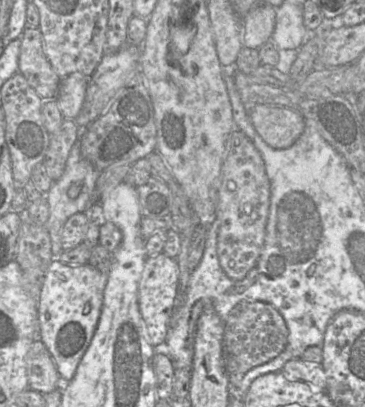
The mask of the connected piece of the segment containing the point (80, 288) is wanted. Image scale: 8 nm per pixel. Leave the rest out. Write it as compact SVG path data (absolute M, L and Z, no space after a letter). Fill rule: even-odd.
M54 258L42 285L38 303L38 336L52 355L61 380L71 381L97 328L108 273L90 264L65 264Z

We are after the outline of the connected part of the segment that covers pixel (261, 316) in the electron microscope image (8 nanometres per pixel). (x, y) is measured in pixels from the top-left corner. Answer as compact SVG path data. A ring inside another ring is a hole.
M241 302L229 313L223 336L223 359L232 389L236 389L251 369L276 358L287 345L288 329L281 314L269 303Z

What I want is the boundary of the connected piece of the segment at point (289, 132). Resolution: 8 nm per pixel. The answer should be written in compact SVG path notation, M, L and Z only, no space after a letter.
M259 104L247 107L247 113L255 131L274 149L291 147L305 127L304 117L285 107Z

